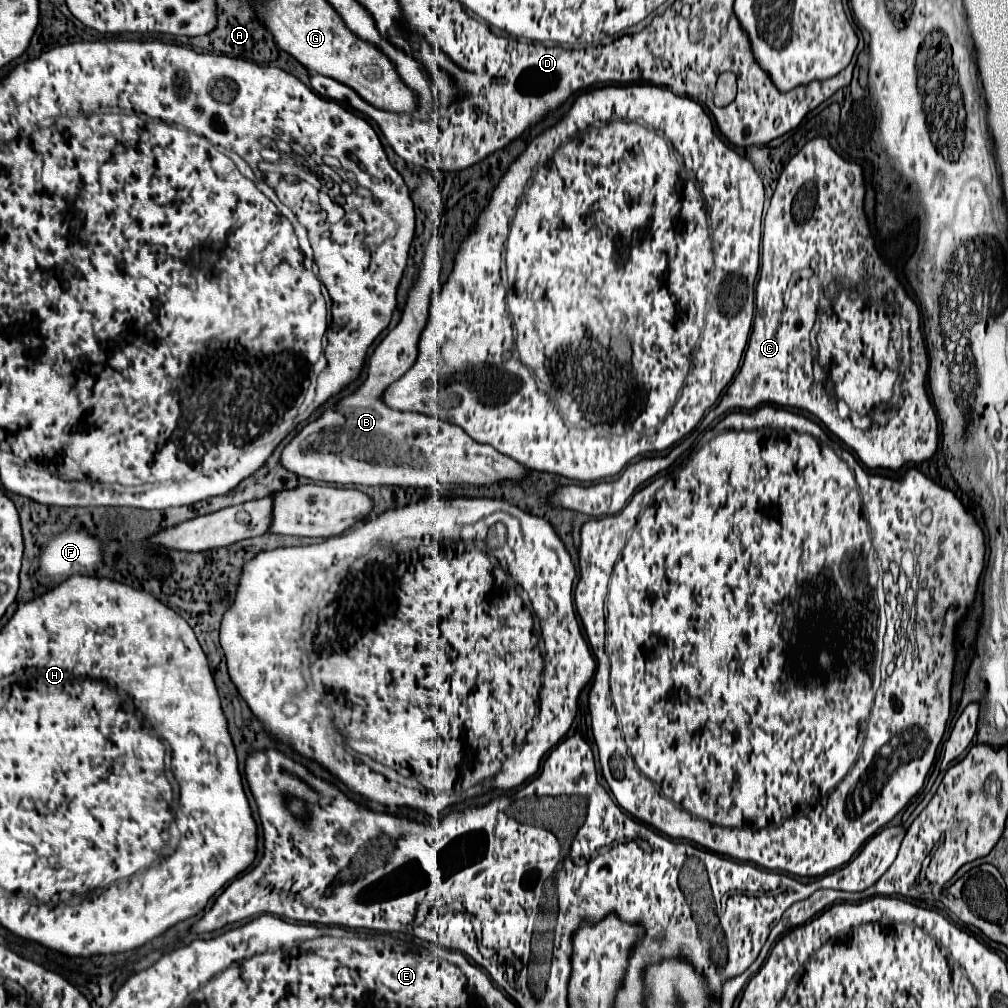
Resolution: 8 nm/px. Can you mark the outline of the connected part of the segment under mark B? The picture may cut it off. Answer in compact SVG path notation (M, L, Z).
M428 250L424 258L424 270L410 290L408 304L404 308L400 324L376 346L374 354L368 360L368 376L366 380L346 398L338 400L332 408L326 408L316 420L308 422L282 450L280 464L296 474L304 476L316 482L330 482L330 484L362 484L362 486L378 486L378 484L396 484L396 486L412 486L412 488L434 488L436 484L490 484L500 480L520 480L526 476L526 468L518 464L516 460L500 454L488 444L480 444L472 440L460 426L448 424L444 420L436 420L428 414L416 414L416 412L396 412L384 406L378 398L382 392L390 386L390 382L396 382L402 378L412 364L416 362L418 354L418 340L428 324L430 316L430 298L438 286L442 272L438 250Z

